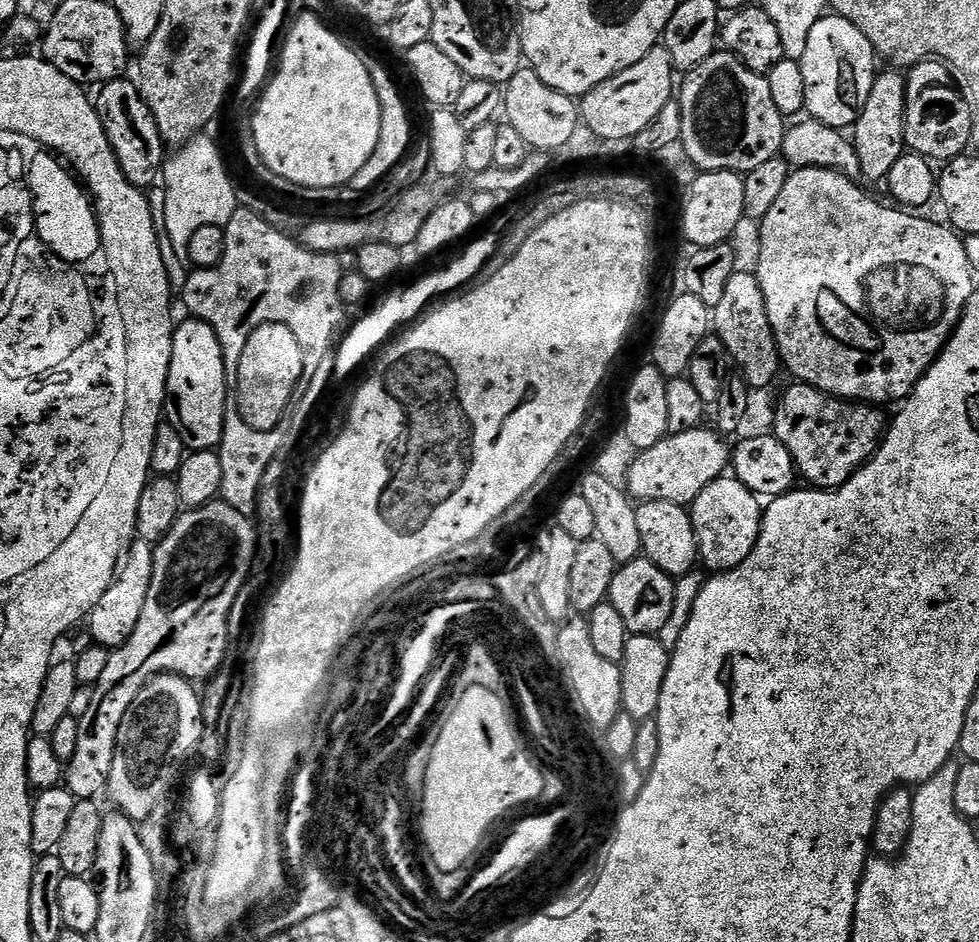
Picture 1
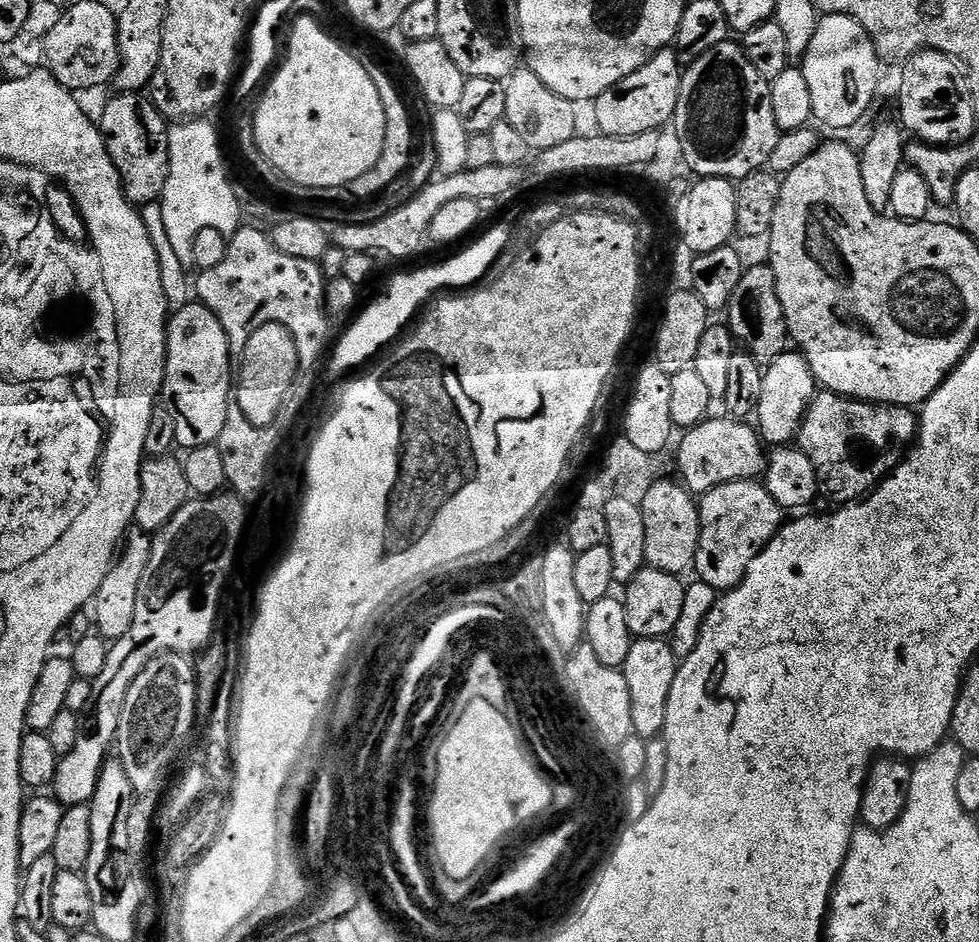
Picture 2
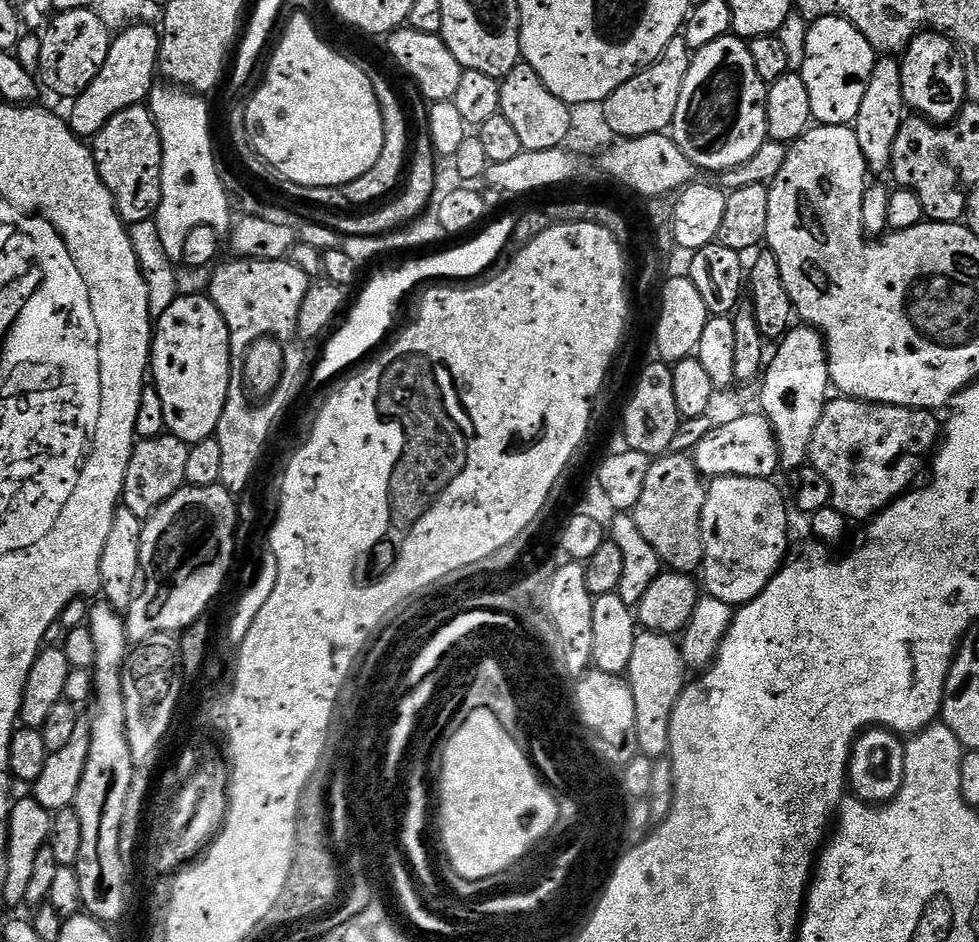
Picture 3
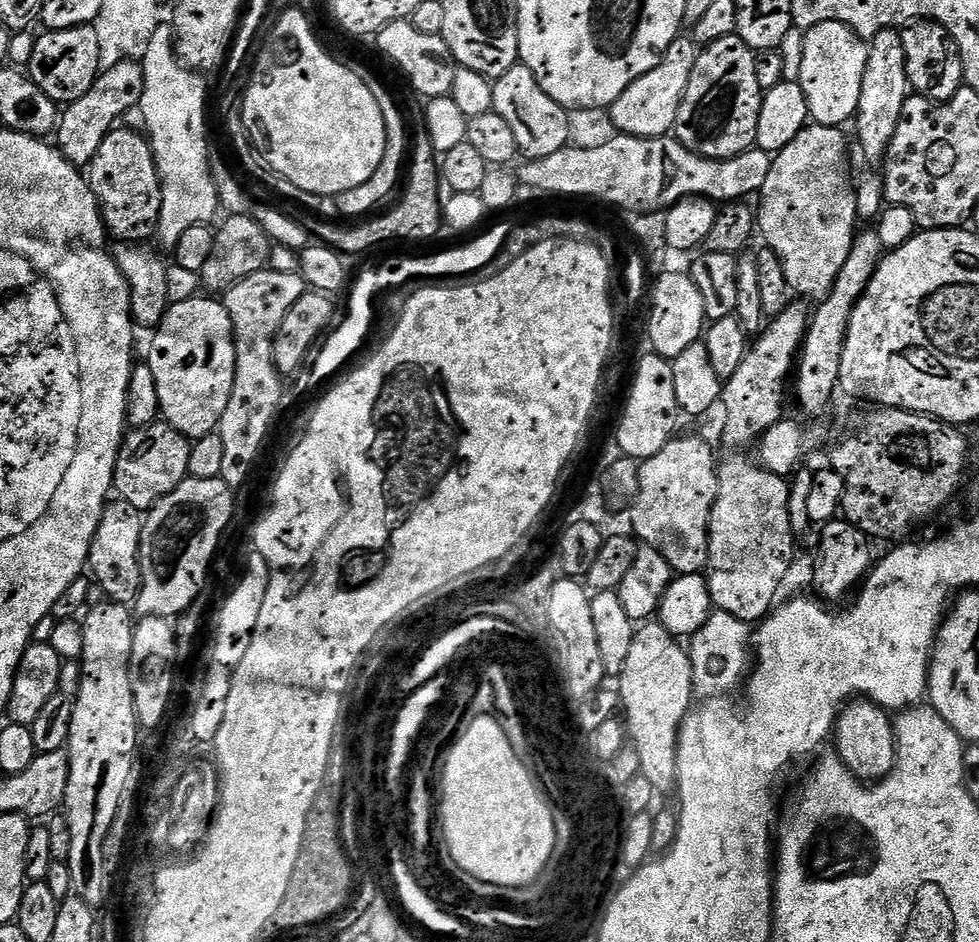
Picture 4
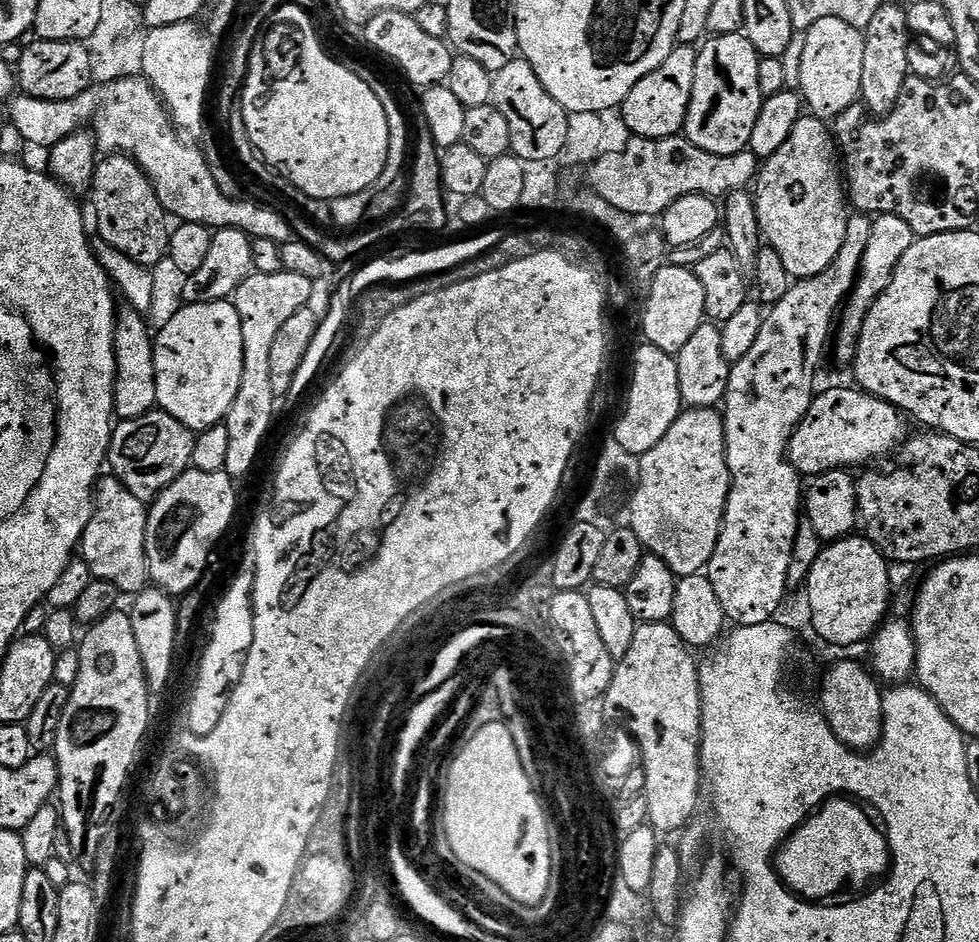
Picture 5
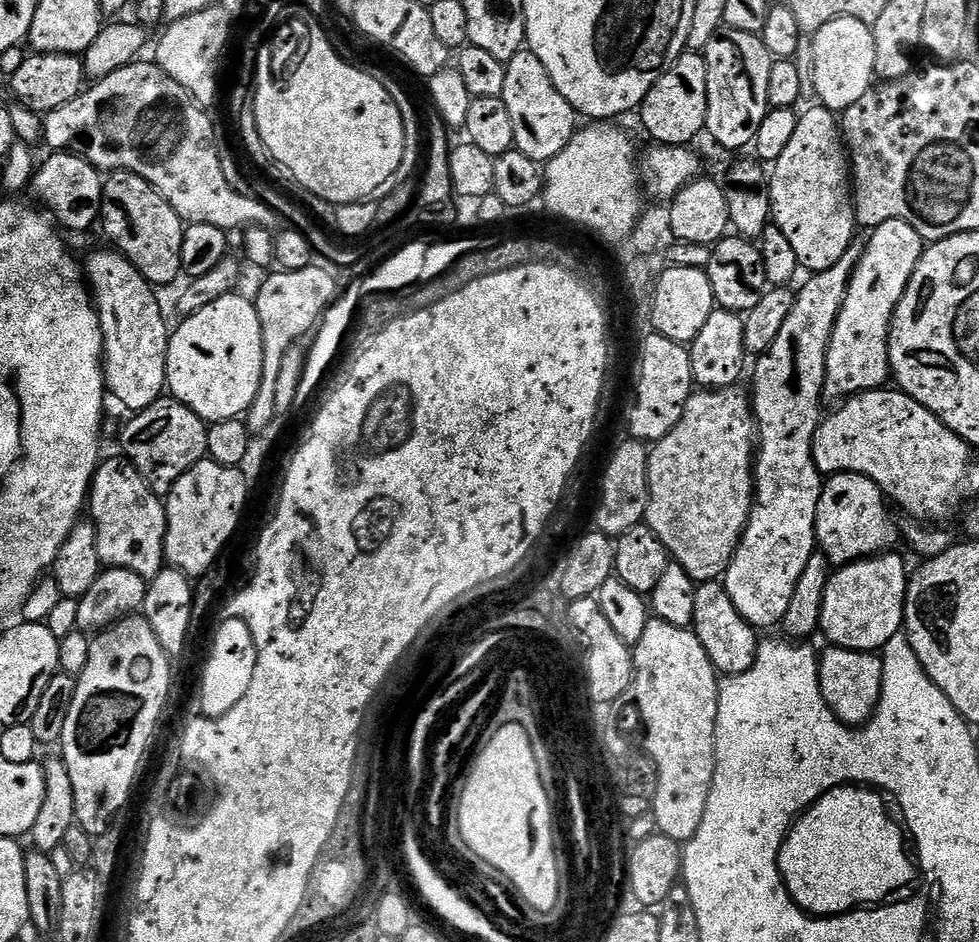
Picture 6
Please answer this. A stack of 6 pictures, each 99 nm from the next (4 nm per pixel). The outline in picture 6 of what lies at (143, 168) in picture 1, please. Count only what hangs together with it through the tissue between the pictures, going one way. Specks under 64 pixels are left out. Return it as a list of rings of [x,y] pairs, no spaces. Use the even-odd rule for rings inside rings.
[[[118,172],[109,175],[100,189],[98,205],[98,228],[104,231],[111,247],[129,260],[145,281],[152,284],[168,284],[178,276],[178,228],[177,217],[171,208],[165,206],[152,187],[144,180],[143,175],[132,176],[129,172]]]

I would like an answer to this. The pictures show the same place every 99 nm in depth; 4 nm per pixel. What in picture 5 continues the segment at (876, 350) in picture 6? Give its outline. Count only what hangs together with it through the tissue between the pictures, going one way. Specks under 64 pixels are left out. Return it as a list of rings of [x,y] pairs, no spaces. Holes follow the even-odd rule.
[[[877,215],[873,219],[872,225],[874,234],[870,234],[870,246],[866,246],[866,254],[860,263],[860,274],[839,313],[838,327],[834,332],[836,356],[845,366],[851,365],[855,361],[856,343],[860,340],[862,326],[866,322],[868,311],[874,306],[876,299],[888,289],[898,262],[902,262],[906,250],[910,250],[910,246],[918,238],[916,233],[910,230],[910,226],[906,226],[906,222],[902,222],[900,216]]]

